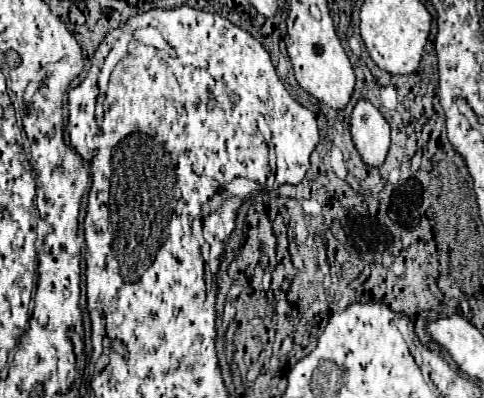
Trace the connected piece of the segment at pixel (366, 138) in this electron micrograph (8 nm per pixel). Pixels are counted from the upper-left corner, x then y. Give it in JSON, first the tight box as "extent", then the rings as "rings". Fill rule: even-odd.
{"extent":[351,99,389,167],"rings":[[[359,99],[351,113],[351,135],[365,165],[381,167],[389,151],[389,123],[369,101]]]}

